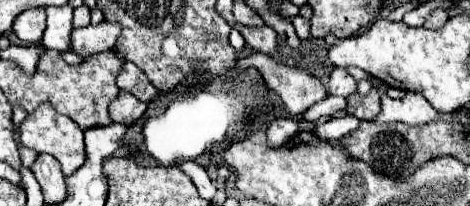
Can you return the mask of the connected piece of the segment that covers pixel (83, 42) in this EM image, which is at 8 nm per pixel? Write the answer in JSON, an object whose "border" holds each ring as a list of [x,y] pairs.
{"border":[[[102,21],[100,25],[88,25],[82,29],[72,31],[72,41],[70,41],[70,51],[76,53],[82,61],[88,57],[108,51],[114,47],[122,27],[118,23],[108,23]]]}

